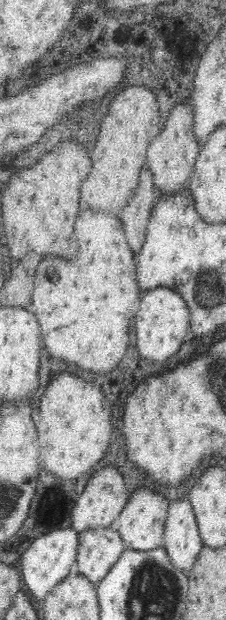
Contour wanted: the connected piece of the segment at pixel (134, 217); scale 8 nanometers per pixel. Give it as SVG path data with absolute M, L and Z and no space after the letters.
M144 164L140 170L140 176L138 176L138 186L136 186L126 210L122 212L126 240L128 240L134 254L138 254L144 244L146 224L148 224L148 218L150 218L152 208L156 204L156 198L151 170Z

